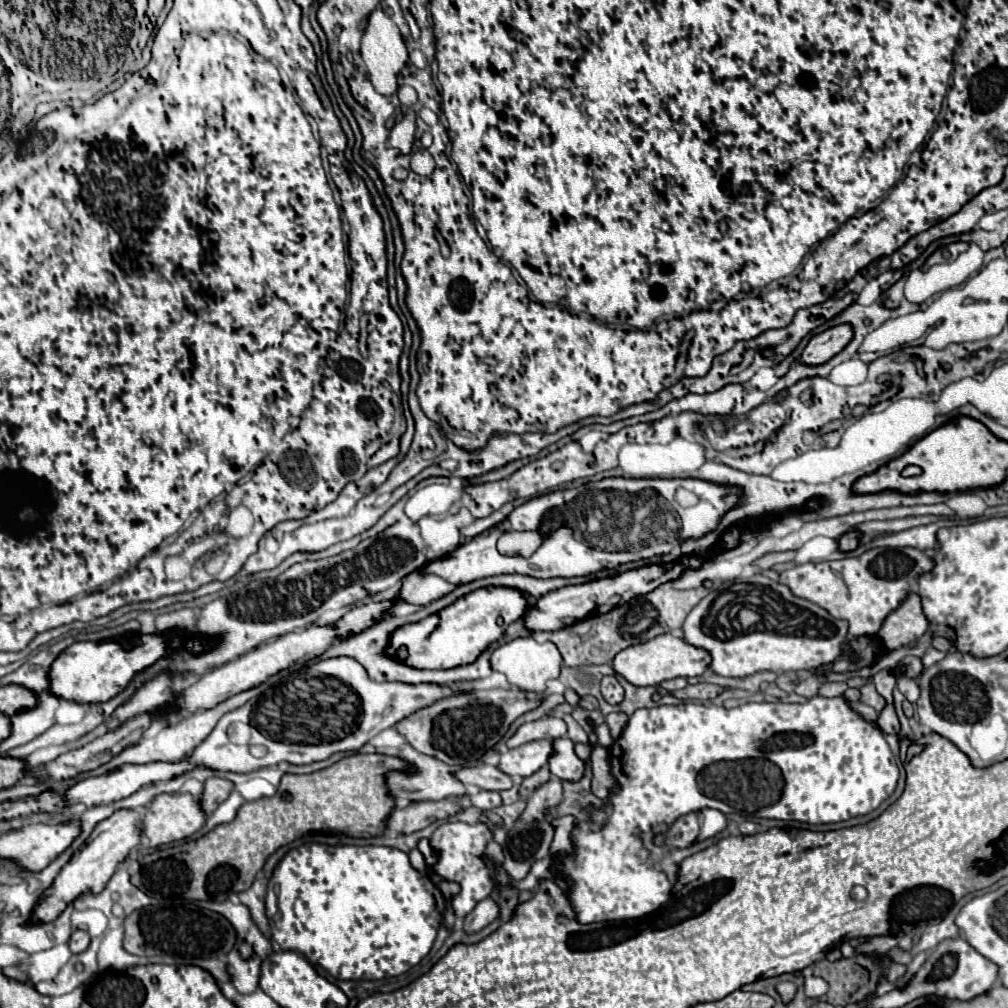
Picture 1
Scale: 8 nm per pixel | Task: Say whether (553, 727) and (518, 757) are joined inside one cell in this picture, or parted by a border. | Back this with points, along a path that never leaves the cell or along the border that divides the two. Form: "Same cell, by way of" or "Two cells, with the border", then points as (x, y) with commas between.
Two cells, with the border (508, 749), (518, 748), (521, 747), (523, 744), (528, 744), (529, 742), (534, 742), (535, 740), (545, 739), (553, 741)

